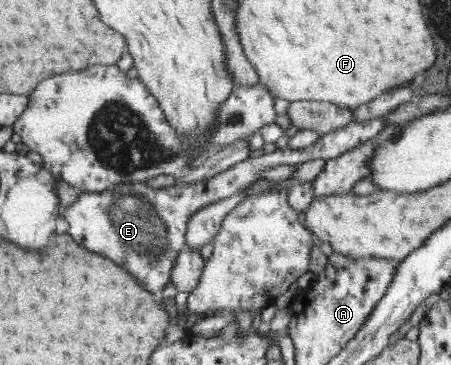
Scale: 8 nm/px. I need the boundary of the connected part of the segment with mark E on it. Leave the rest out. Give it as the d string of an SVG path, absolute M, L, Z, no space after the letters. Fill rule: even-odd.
M378 117L368 122L353 120L344 128L334 130L321 136L314 146L303 150L277 149L260 157L248 158L244 162L217 174L208 181L198 184L176 183L158 190L148 186L145 182L122 182L114 189L102 194L98 192L79 192L78 202L71 208L62 210L62 216L68 222L68 230L72 236L94 250L96 254L106 254L120 266L126 266L134 276L138 276L144 286L152 292L162 290L168 282L173 282L174 265L177 264L178 255L186 248L186 236L189 229L190 218L204 206L234 196L256 181L262 179L263 170L288 164L297 166L309 160L324 158L330 160L361 146L364 142L372 140L384 126L384 118ZM124 258L130 258L124 262Z

